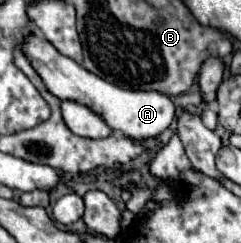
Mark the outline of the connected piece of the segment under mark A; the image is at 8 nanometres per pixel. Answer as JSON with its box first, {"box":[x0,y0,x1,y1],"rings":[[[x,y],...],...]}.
{"box":[21,34,175,140],"rings":[[[31,34],[27,42],[21,46],[21,50],[29,56],[33,68],[43,78],[45,86],[51,94],[55,94],[59,100],[73,100],[87,108],[91,108],[97,116],[101,116],[107,126],[115,132],[121,132],[129,136],[131,140],[147,140],[157,138],[175,118],[175,106],[169,96],[159,92],[145,92],[145,90],[123,90],[119,86],[113,86],[111,82],[95,76],[93,72],[85,70],[75,60],[59,54],[51,42],[45,38]]]}

